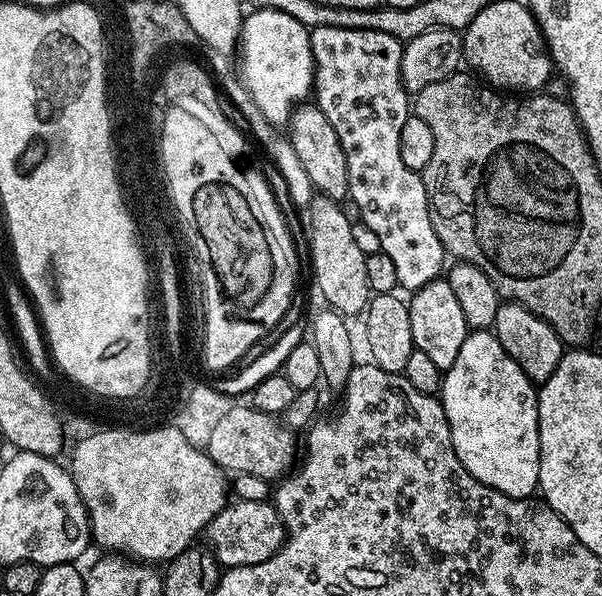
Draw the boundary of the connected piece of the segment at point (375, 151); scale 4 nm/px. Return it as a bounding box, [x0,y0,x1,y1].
[309,26,447,290]

